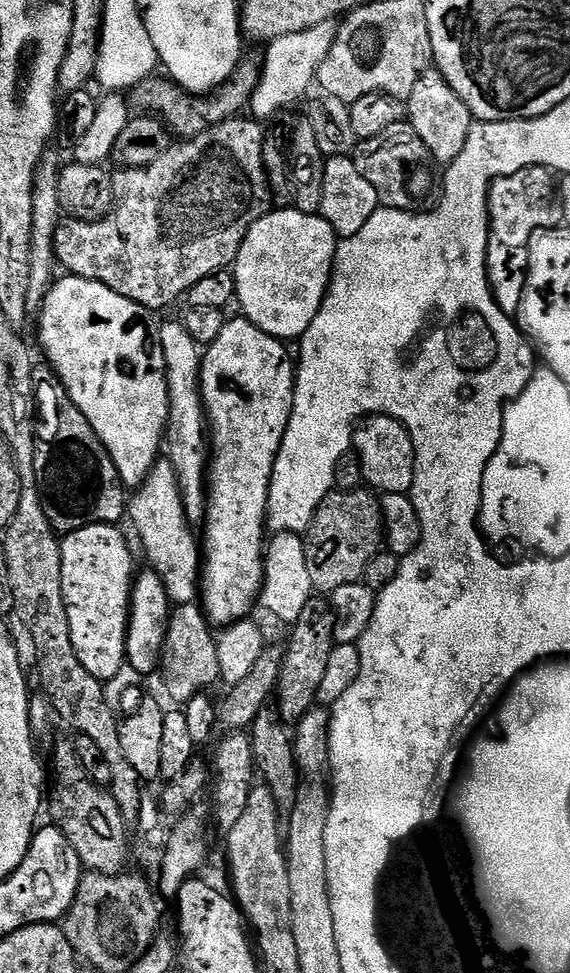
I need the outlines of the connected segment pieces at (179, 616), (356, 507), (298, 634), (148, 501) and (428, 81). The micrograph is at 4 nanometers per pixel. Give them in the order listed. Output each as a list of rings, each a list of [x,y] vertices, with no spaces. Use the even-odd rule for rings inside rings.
[[[199,603],[180,604],[177,608],[175,605],[171,609],[158,676],[164,679],[164,692],[176,706],[183,706],[190,698],[207,693],[207,688],[220,680],[216,636]]]
[[[367,487],[348,488],[345,492],[329,491],[320,503],[312,523],[303,537],[306,569],[313,589],[320,594],[330,594],[340,586],[361,583],[364,571],[372,564],[384,544],[384,519],[375,491]]]
[[[313,594],[298,620],[291,625],[286,647],[282,674],[276,683],[274,704],[285,725],[295,726],[304,715],[317,703],[322,677],[326,674],[326,665],[330,662],[333,641],[333,608],[323,595]],[[277,704],[277,705],[276,705]]]
[[[160,458],[150,470],[143,484],[131,493],[130,503],[126,508],[127,515],[132,516],[132,524],[140,535],[140,544],[148,555],[151,571],[165,580],[199,581],[202,576],[202,548],[198,536],[192,533],[193,525],[184,513],[182,494],[178,478],[174,474],[171,459]]]
[[[429,66],[414,82],[414,90],[406,101],[406,120],[414,126],[418,138],[426,142],[426,150],[435,158],[437,165],[447,166],[462,154],[462,146],[466,146],[466,138],[470,134],[474,123],[472,111],[450,90],[446,78],[435,66]]]

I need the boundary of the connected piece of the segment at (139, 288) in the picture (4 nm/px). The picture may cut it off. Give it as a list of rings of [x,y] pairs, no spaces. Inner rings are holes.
[[[233,118],[208,128],[202,134],[181,139],[173,143],[171,148],[162,154],[162,158],[154,158],[150,166],[145,168],[120,168],[112,178],[112,211],[100,220],[65,219],[56,231],[56,258],[59,267],[65,273],[81,276],[94,282],[102,282],[114,290],[114,294],[122,294],[122,298],[130,298],[130,302],[138,302],[144,308],[161,310],[168,308],[176,299],[187,297],[190,286],[209,274],[231,269],[238,258],[238,250],[254,222],[268,215],[273,203],[272,191],[268,188],[268,175],[262,162],[262,142],[264,141],[265,125],[255,118]]]

